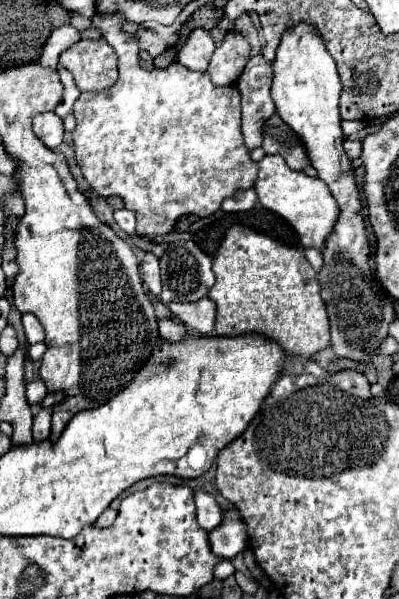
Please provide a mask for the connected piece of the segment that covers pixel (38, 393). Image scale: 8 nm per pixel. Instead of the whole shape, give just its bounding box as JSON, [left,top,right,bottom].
[25,379,47,405]

